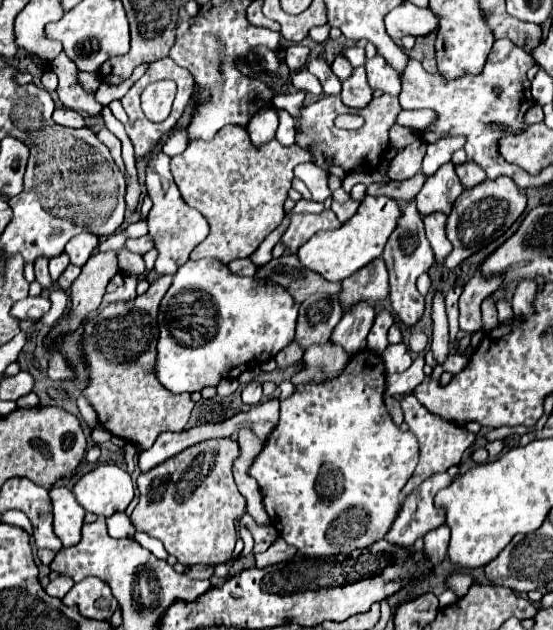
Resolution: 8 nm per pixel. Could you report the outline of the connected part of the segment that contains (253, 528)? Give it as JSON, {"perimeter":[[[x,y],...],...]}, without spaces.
{"perimeter":[[[243,515],[241,517],[241,523],[253,533],[253,539],[255,539],[255,547],[253,547],[253,553],[263,553],[271,547],[271,543],[279,537],[277,529],[273,525],[257,525],[253,521],[253,517],[249,515]]]}

